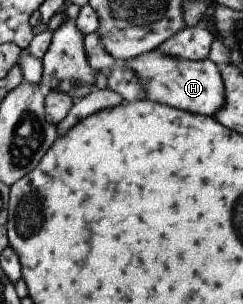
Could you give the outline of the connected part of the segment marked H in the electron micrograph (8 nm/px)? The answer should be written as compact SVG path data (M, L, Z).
M154 49L135 57L127 58L124 64L137 74L139 85L143 91L143 98L150 102L160 102L172 108L213 116L222 106L223 84L221 71L210 59L199 61L180 60Z

